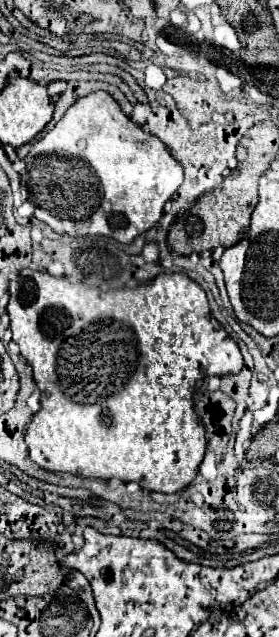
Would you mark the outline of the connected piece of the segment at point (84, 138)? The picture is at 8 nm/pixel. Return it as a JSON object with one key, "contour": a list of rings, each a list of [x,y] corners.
{"contour":[[[94,92],[94,94],[88,94],[84,98],[78,98],[68,110],[66,114],[62,116],[62,120],[50,130],[46,132],[44,138],[40,138],[38,142],[32,144],[32,150],[28,152],[28,156],[24,158],[26,162],[26,170],[24,170],[24,178],[22,178],[22,184],[28,188],[30,196],[28,200],[36,206],[34,210],[34,216],[48,224],[54,232],[60,232],[60,234],[68,234],[68,236],[110,236],[118,242],[124,242],[124,244],[130,244],[138,234],[150,230],[162,216],[162,208],[166,204],[166,200],[170,200],[170,196],[180,188],[180,184],[184,182],[184,170],[182,166],[172,158],[172,154],[168,152],[168,148],[154,136],[150,134],[146,128],[134,124],[120,108],[118,102],[114,102],[114,98],[108,94],[108,92]]]}

